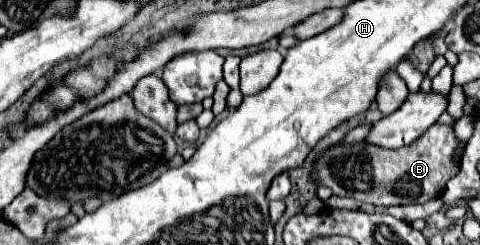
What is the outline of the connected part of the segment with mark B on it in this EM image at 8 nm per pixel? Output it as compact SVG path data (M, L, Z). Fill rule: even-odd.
M434 124L410 146L396 150L380 150L380 146L368 146L356 142L350 146L330 146L316 162L314 178L318 184L328 186L334 196L348 196L362 202L400 206L400 204L424 204L442 196L448 178L456 176L458 164L452 156L460 144L456 142L452 126Z

